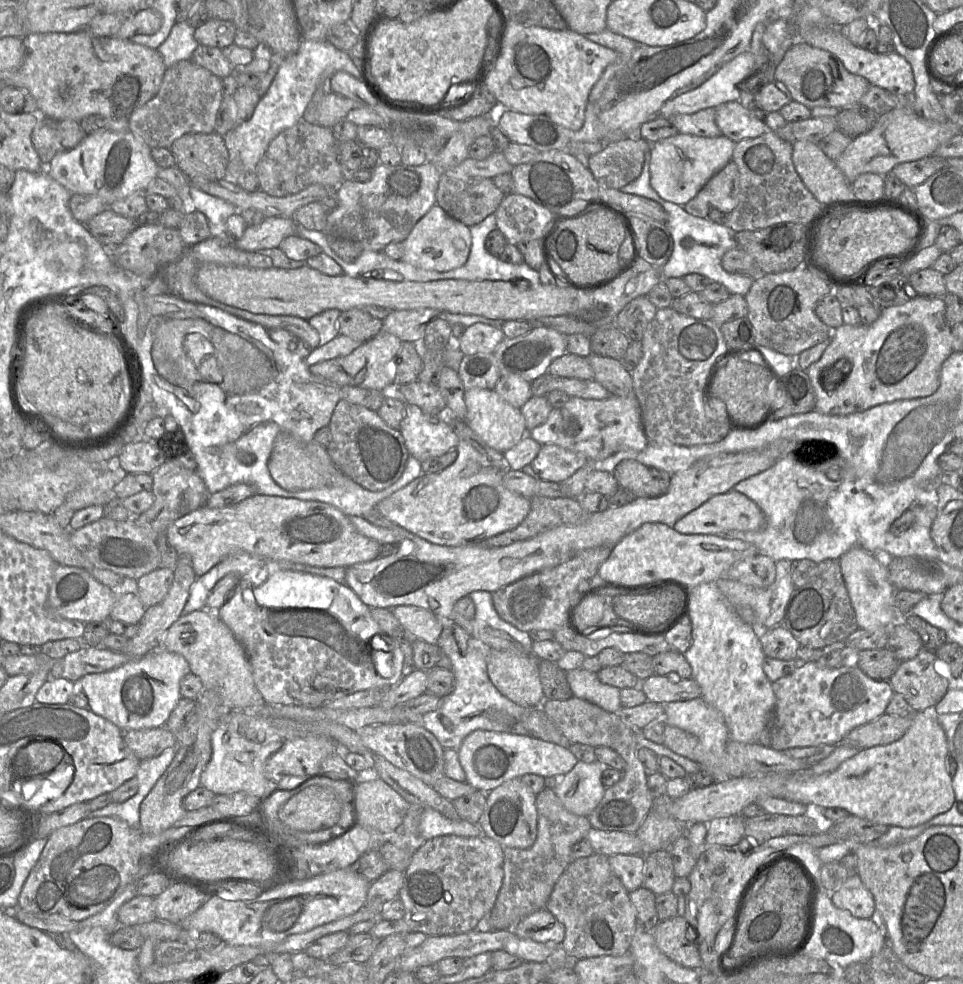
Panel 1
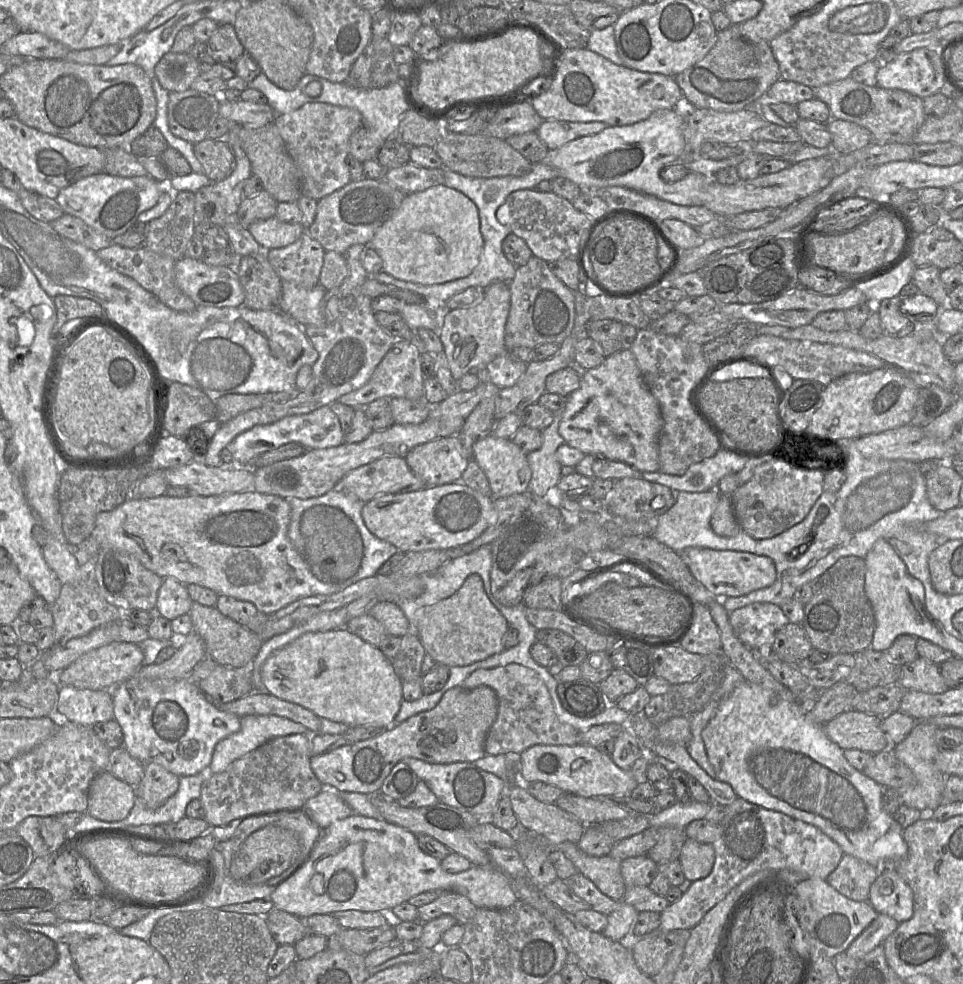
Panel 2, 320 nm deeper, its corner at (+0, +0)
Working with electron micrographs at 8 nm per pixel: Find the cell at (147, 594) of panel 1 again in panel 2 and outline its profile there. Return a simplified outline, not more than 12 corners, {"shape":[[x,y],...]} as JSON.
{"shape":[[163,578],[154,615],[170,621],[190,614],[187,588]]}

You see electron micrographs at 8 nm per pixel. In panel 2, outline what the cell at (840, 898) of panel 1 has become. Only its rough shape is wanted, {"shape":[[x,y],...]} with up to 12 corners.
{"shape":[[880,869],[867,902],[898,923],[913,915],[913,893],[893,869]]}

